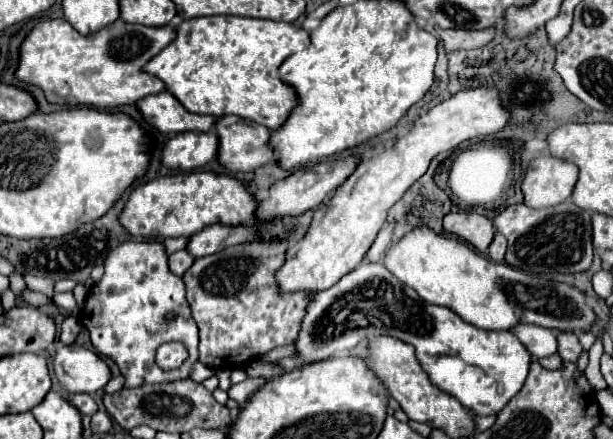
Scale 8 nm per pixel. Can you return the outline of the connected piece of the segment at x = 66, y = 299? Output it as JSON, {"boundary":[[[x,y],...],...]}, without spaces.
{"boundary":[[[67,291],[67,293],[55,293],[53,295],[53,301],[59,305],[59,307],[63,307],[65,311],[75,311],[77,309],[77,301],[75,301],[75,297],[73,297],[73,293],[71,291]]]}

